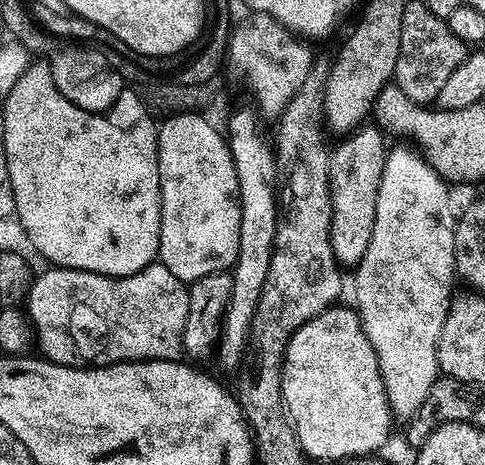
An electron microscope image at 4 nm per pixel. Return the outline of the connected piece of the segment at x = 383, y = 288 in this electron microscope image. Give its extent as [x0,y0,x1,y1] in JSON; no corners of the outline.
[353,147,456,418]

